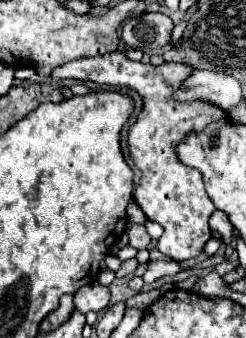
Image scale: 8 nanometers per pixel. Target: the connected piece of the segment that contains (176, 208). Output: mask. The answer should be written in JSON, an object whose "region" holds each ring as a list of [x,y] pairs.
{"region":[[[109,53],[91,59],[69,61],[51,71],[51,79],[79,79],[93,81],[97,85],[109,87],[127,87],[141,95],[143,109],[137,115],[137,121],[129,127],[127,145],[133,163],[141,171],[141,181],[133,193],[137,205],[143,209],[147,219],[159,223],[165,231],[157,241],[157,249],[171,257],[173,261],[183,261],[191,257],[199,257],[203,245],[211,239],[209,217],[215,211],[213,201],[207,197],[201,173],[197,169],[185,167],[173,147],[185,137],[189,131],[203,129],[205,125],[219,121],[225,117],[225,111],[207,103],[207,101],[189,101],[177,103],[171,99],[171,93],[181,85],[185,77],[191,75],[191,67],[183,63],[163,63],[159,67],[143,65],[141,61],[131,61],[125,53]]]}

